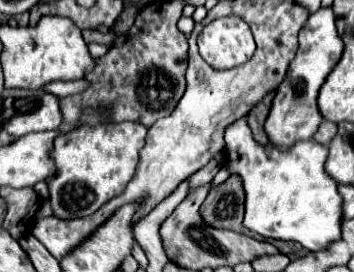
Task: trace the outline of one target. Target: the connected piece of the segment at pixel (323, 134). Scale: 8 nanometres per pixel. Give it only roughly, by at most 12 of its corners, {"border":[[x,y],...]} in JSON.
{"border":[[323,121],[313,141],[329,145],[335,137],[337,125]]}

